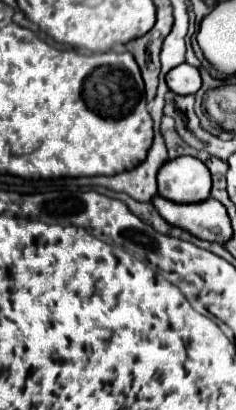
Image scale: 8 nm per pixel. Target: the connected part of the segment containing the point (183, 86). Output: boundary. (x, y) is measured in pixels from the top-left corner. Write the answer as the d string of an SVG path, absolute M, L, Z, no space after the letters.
M183 63L167 73L167 85L173 93L179 95L195 95L201 87L201 75L197 67L191 67L189 63Z

